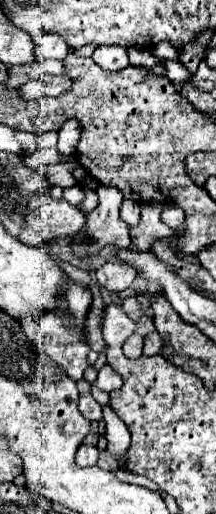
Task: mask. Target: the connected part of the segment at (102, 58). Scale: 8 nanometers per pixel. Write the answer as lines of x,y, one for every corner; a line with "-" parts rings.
108,45
108,47
98,47
92,55
92,59
106,71
116,73
122,71
130,65
128,61
128,53
124,47
116,47
116,45

